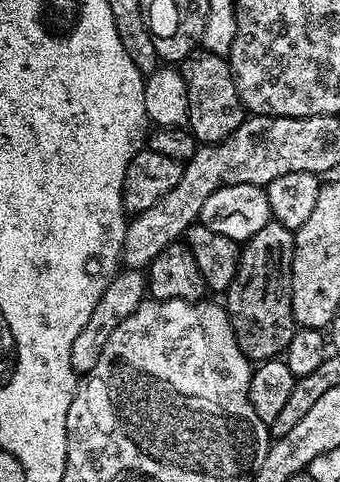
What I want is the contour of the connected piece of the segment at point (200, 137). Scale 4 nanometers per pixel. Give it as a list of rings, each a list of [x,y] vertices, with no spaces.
[[[204,48],[193,50],[180,64],[184,84],[188,88],[188,129],[198,144],[222,142],[248,114],[238,94],[238,85],[230,71],[229,61],[221,54],[213,54]]]

